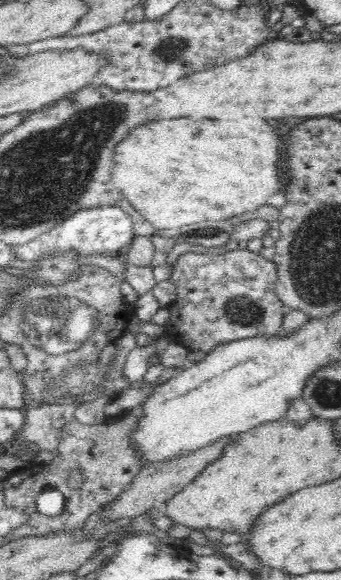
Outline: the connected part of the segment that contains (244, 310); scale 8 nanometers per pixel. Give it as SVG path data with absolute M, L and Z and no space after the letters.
M236 248L223 254L205 254L204 250L195 249L178 257L169 279L176 286L176 300L169 306L171 319L165 326L166 332L172 342L183 344L189 350L199 349L207 354L221 343L257 335L271 337L282 330L284 304L276 294L277 266L274 260L266 260L259 252Z

